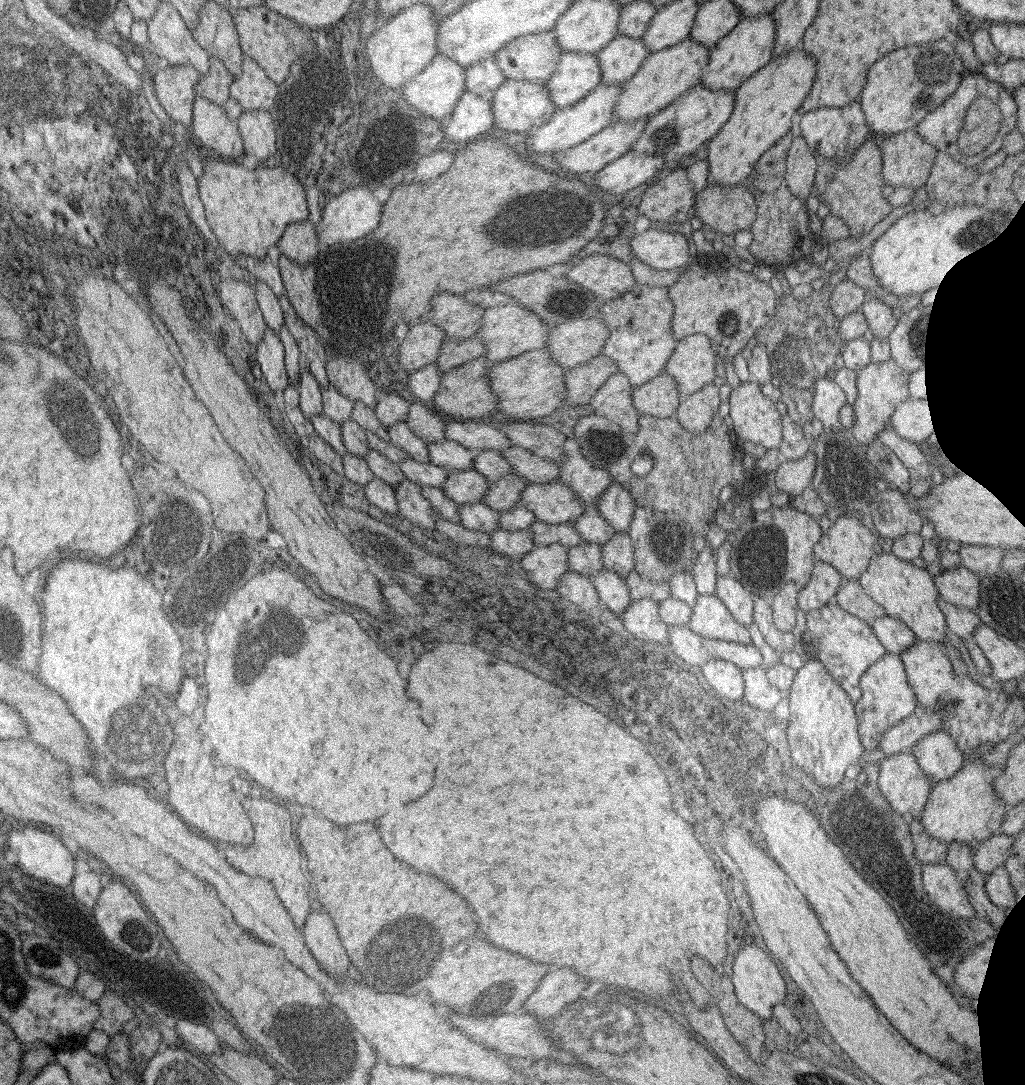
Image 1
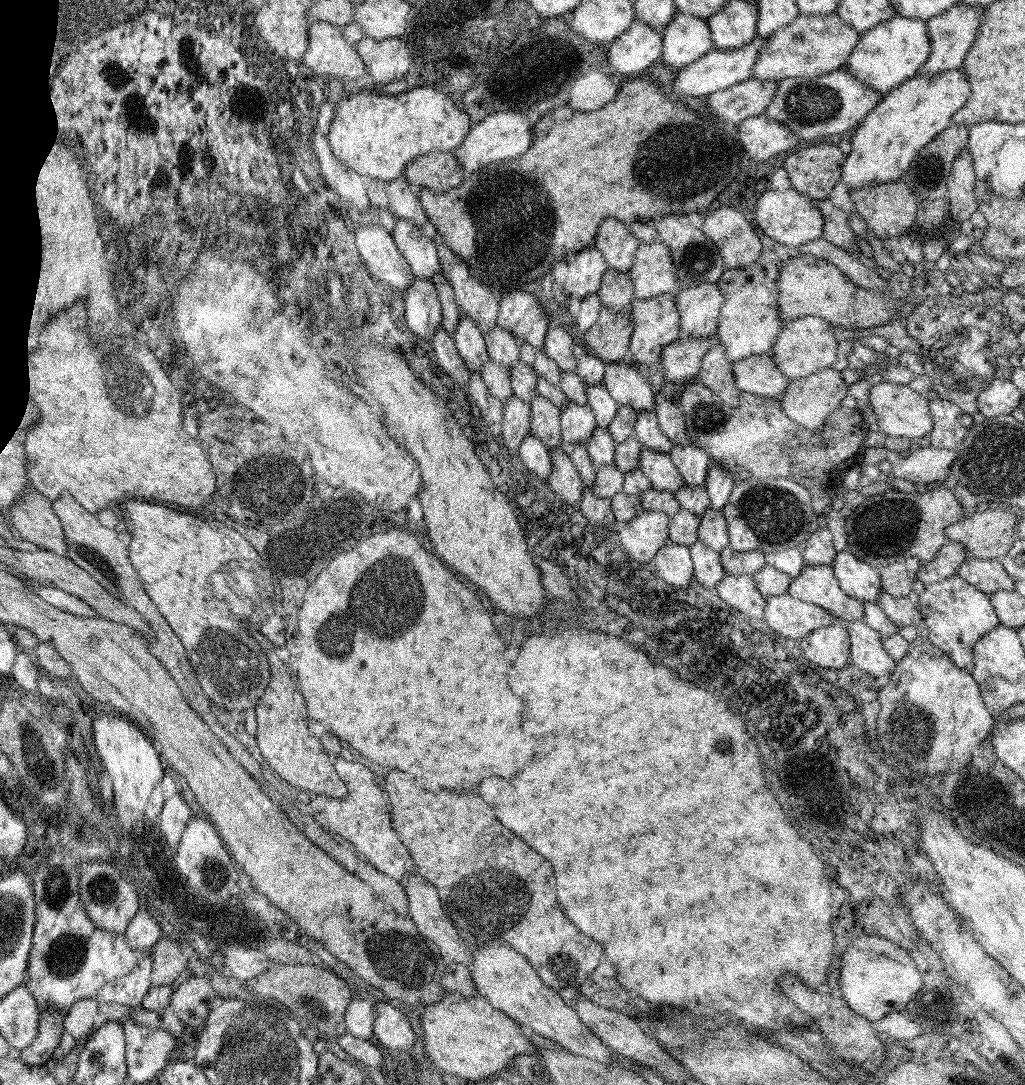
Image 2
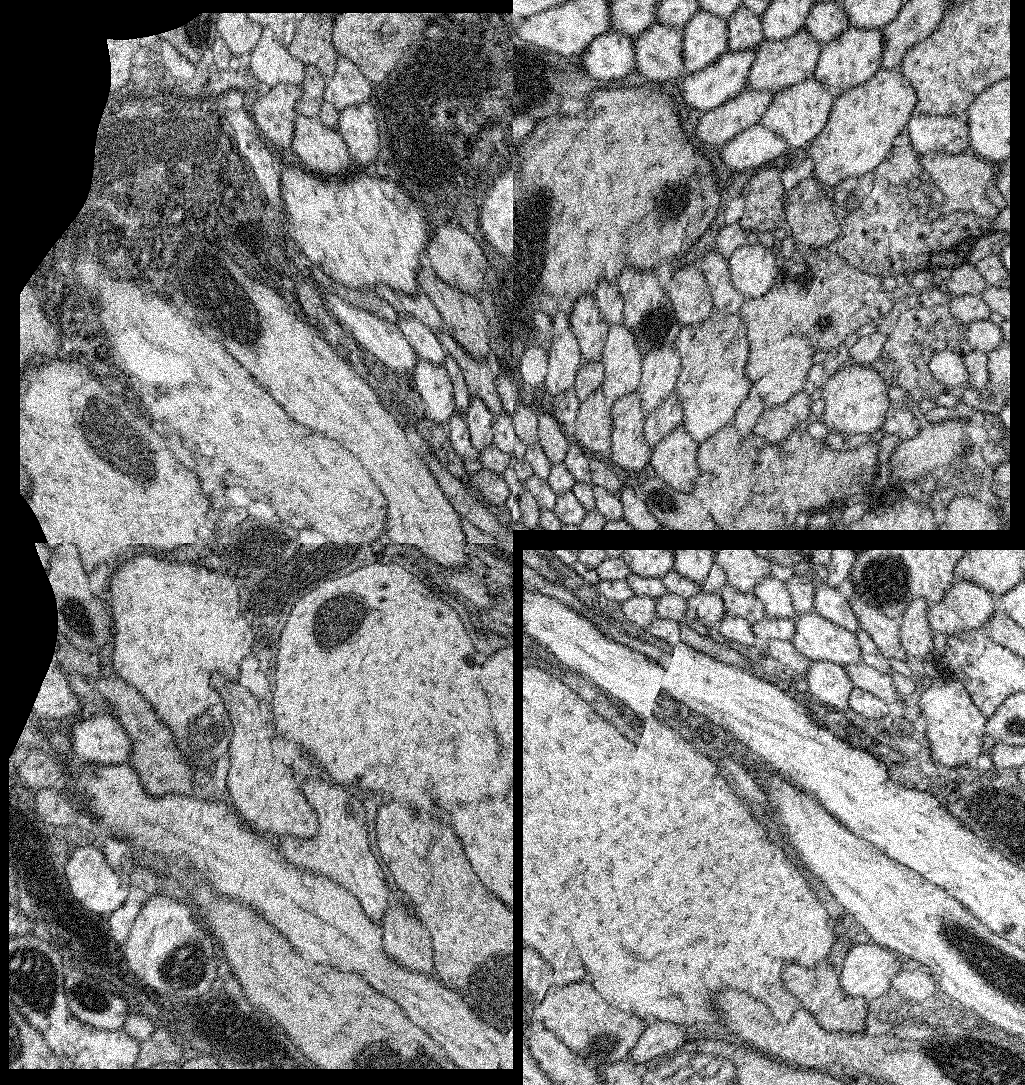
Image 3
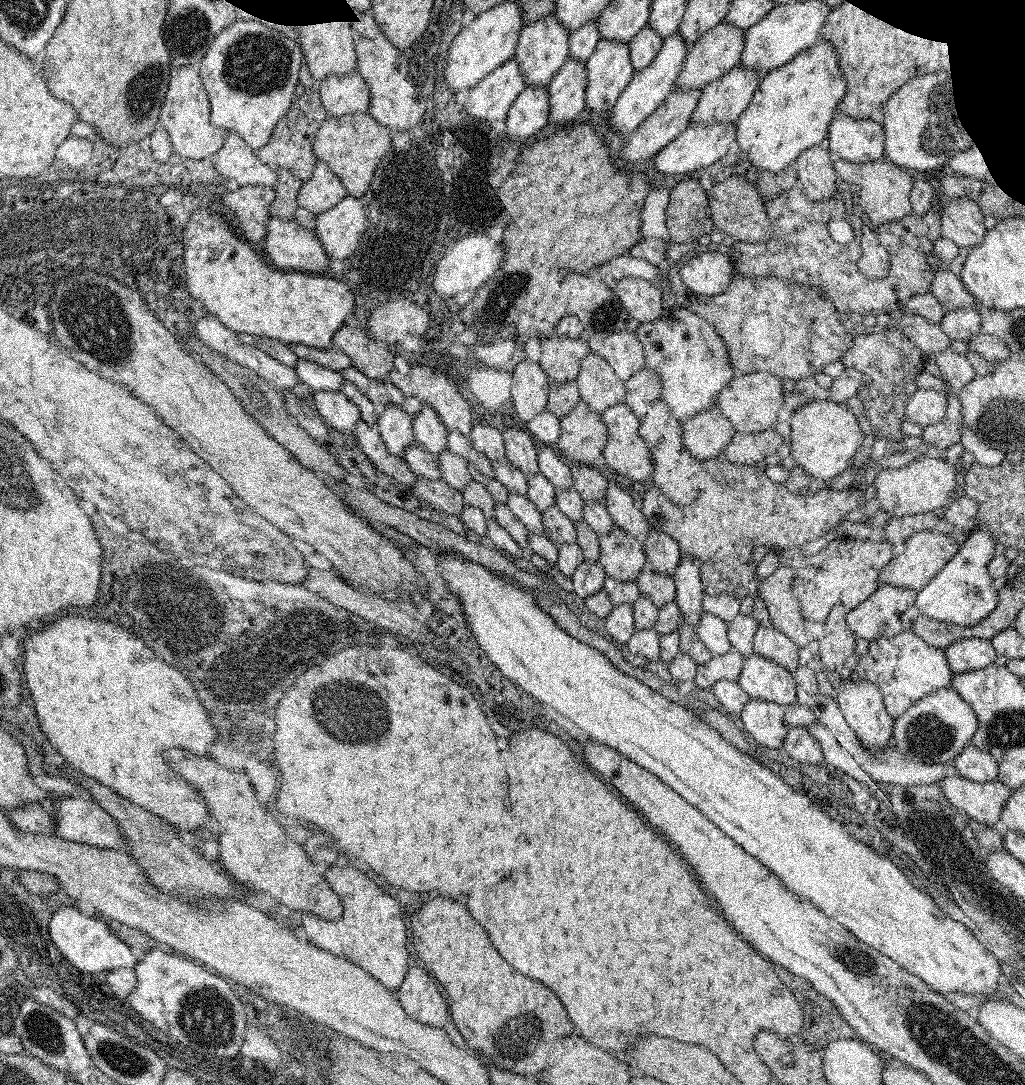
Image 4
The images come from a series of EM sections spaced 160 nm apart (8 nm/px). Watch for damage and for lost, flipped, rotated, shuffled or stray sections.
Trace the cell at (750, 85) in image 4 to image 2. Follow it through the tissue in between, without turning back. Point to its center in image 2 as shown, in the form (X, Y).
(824, 107)

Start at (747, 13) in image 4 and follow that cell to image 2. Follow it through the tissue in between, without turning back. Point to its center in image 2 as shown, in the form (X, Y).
(867, 5)

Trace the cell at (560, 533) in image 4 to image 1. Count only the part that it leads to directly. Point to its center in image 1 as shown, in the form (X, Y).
(466, 486)

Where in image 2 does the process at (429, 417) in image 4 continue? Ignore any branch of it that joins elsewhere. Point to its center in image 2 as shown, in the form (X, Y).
(503, 347)

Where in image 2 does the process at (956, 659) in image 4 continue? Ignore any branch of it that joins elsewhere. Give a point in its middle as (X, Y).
(1014, 610)

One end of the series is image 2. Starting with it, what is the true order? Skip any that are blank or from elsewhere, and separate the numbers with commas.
2, 1, 3, 4

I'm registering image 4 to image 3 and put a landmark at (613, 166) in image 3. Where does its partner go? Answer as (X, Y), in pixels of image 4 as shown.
(532, 225)

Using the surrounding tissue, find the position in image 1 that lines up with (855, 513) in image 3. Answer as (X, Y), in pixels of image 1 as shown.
(760, 511)

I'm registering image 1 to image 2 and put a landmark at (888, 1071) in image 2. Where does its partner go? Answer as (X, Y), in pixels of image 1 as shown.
(775, 1075)

